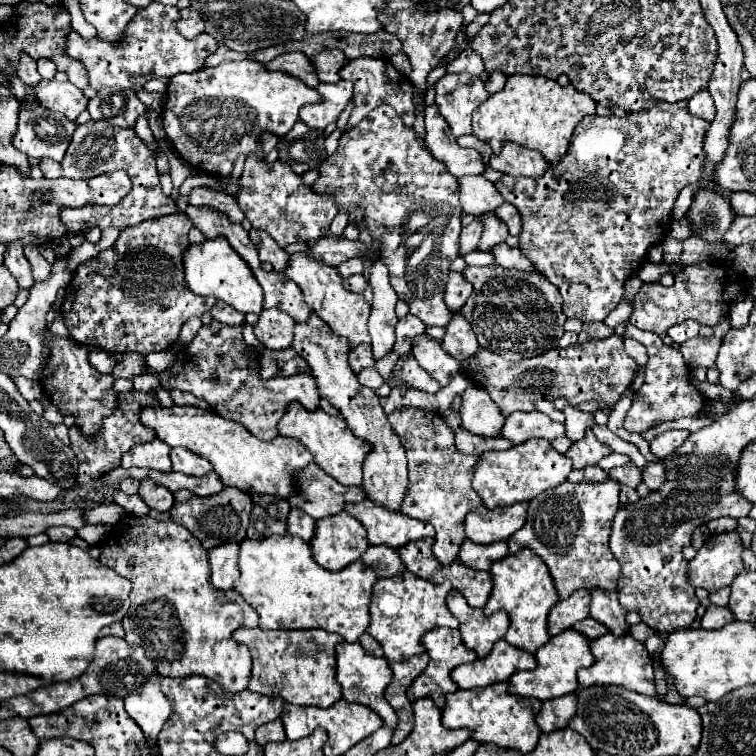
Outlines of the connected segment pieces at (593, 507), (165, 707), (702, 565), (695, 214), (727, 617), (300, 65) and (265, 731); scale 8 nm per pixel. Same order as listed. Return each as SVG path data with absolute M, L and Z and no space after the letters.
M606 480L602 484L572 484L572 482L564 482L548 492L542 492L540 496L536 496L536 500L530 500L530 508L528 508L528 520L524 524L524 528L520 528L520 532L514 532L506 544L508 544L508 552L516 554L522 548L530 548L534 554L538 554L544 564L550 570L550 576L554 580L556 592L558 596L564 600L568 598L574 590L580 588L606 588L606 590L616 590L616 582L618 582L618 574L620 574L620 566L616 562L616 558L610 552L608 546L608 538L610 538L610 526L612 520L620 508L618 502L618 482L614 480Z
M152 672L138 692L132 692L124 698L126 712L142 728L148 740L156 740L160 728L170 716L170 702L160 690L160 674Z
M724 532L708 536L696 558L688 564L688 574L694 588L716 592L728 586L742 566L742 540L738 532Z
M696 190L690 210L692 210L692 220L700 224L700 232L696 232L694 236L702 236L710 242L724 240L724 232L734 220L734 212L726 196L718 192L706 194L704 190Z
M710 604L708 610L706 610L706 614L704 614L702 620L700 620L700 626L706 628L706 630L716 630L716 628L726 626L726 624L732 622L732 620L734 620L734 616L732 616L732 612L730 612L728 608Z
M288 52L288 54L280 54L274 60L270 60L268 64L264 64L266 70L280 70L280 72L288 72L290 76L302 80L308 88L316 88L318 80L316 80L316 72L312 68L310 58L306 58L302 52Z
M274 720L274 722L268 722L268 724L264 724L264 726L258 726L256 728L256 744L260 744L260 746L264 746L266 742L282 742L282 740L286 740L286 736L284 736L284 726L280 724L280 720Z

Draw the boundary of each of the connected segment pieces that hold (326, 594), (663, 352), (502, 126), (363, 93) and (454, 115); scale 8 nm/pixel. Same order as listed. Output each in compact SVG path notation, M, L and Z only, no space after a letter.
M272 534L266 538L244 538L240 542L240 556L238 556L240 578L234 582L234 590L254 608L258 614L258 626L264 630L308 630L308 628L322 628L328 632L340 634L346 642L356 642L368 628L368 600L372 596L372 584L378 580L368 564L356 560L338 572L324 570L312 558L310 546L292 534Z
M626 324L624 336L630 336L638 342L642 342L648 350L648 366L646 366L646 378L640 390L632 398L632 408L626 414L624 428L628 432L644 432L656 424L672 422L682 416L694 416L704 408L704 396L696 390L696 386L688 380L688 366L684 362L684 356L680 350L672 346L664 346L662 338L652 332L644 332L632 324Z
M516 74L506 80L504 90L492 94L474 112L474 134L490 144L494 154L500 154L504 142L514 142L524 148L538 150L548 162L558 164L568 152L568 144L576 124L596 112L596 102L586 94L574 90L574 86L560 86L546 76Z
M356 58L356 60L350 60L348 64L344 64L338 74L340 74L340 78L354 82L354 98L352 98L354 108L350 114L350 126L356 126L372 110L372 104L390 104L398 112L398 116L404 120L404 124L408 124L408 126L414 124L412 82L406 76L402 76L392 66L392 62L378 60L378 58Z
M446 74L436 82L436 106L444 120L450 124L452 134L458 138L462 134L472 134L472 112L490 96L484 82L472 74Z

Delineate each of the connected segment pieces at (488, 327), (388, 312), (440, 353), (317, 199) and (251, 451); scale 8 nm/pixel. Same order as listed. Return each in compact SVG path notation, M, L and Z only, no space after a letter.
M498 264L492 266L466 266L462 276L474 286L472 296L462 306L460 314L470 322L474 334L478 336L480 348L488 348L506 360L522 360L528 356L544 354L552 348L556 348L556 342L564 334L564 322L566 316L562 314L562 296L556 292L556 286L552 286L540 272L522 272L522 270L508 270L500 268Z
M382 260L372 262L370 288L374 292L374 302L372 302L372 310L370 310L368 330L372 336L374 360L380 360L394 346L394 340L396 340L394 328L398 322L396 312L394 312L398 296L388 282L388 268Z
M416 336L416 344L412 344L412 354L418 364L440 384L448 386L454 374L460 370L460 362L454 360L448 352L442 350L438 340L428 336Z
M248 156L244 172L240 176L240 192L236 202L244 216L254 228L266 230L280 248L294 242L316 242L328 234L328 228L338 214L338 204L330 194L316 194L312 186L304 184L302 176L294 174L292 168L280 160L268 164L258 156Z
M146 406L140 412L140 422L146 428L152 428L168 446L184 446L198 456L208 458L226 486L244 492L254 488L258 494L278 494L288 498L292 496L292 472L296 468L306 468L312 462L312 454L296 438L276 436L272 442L264 442L252 436L242 424L224 420L216 412L198 406Z

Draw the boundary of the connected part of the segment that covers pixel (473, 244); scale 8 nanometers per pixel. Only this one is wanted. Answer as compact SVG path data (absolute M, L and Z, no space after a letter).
M474 218L468 226L462 228L462 234L460 234L460 254L466 254L466 252L472 252L478 248L478 240L482 236L482 222L478 218Z

